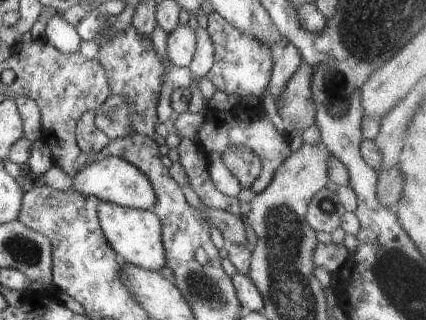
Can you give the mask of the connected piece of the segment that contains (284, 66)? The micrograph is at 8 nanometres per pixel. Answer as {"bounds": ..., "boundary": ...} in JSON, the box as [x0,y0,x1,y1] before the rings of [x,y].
{"bounds":[269,43,302,101],"boundary":[[[288,43],[282,51],[276,53],[269,82],[275,101],[302,61],[300,51],[292,43]]]}

